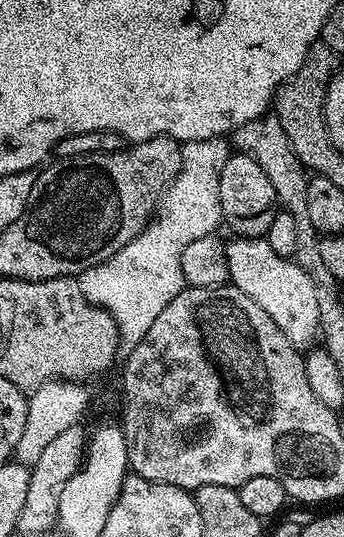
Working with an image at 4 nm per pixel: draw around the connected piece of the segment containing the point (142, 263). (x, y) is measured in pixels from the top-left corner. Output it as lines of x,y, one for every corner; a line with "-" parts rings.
224,137
183,144
180,148
180,172
161,195
154,218
148,222
148,226
138,233
138,237
134,237
134,241
118,249
114,257
102,261
97,267
80,272
78,278
82,293
91,303
97,303
112,314
125,348
131,349
138,341
142,341
150,325
154,325
154,317
158,317
158,313
162,313
162,309
166,309
166,305
170,305
170,301
174,301
174,297
178,297
178,293
184,290
186,284
182,277
182,249
186,249
190,241
198,241
198,237
213,234
217,230
215,227
221,226
218,181
222,177
222,165
226,165
229,154
230,143

